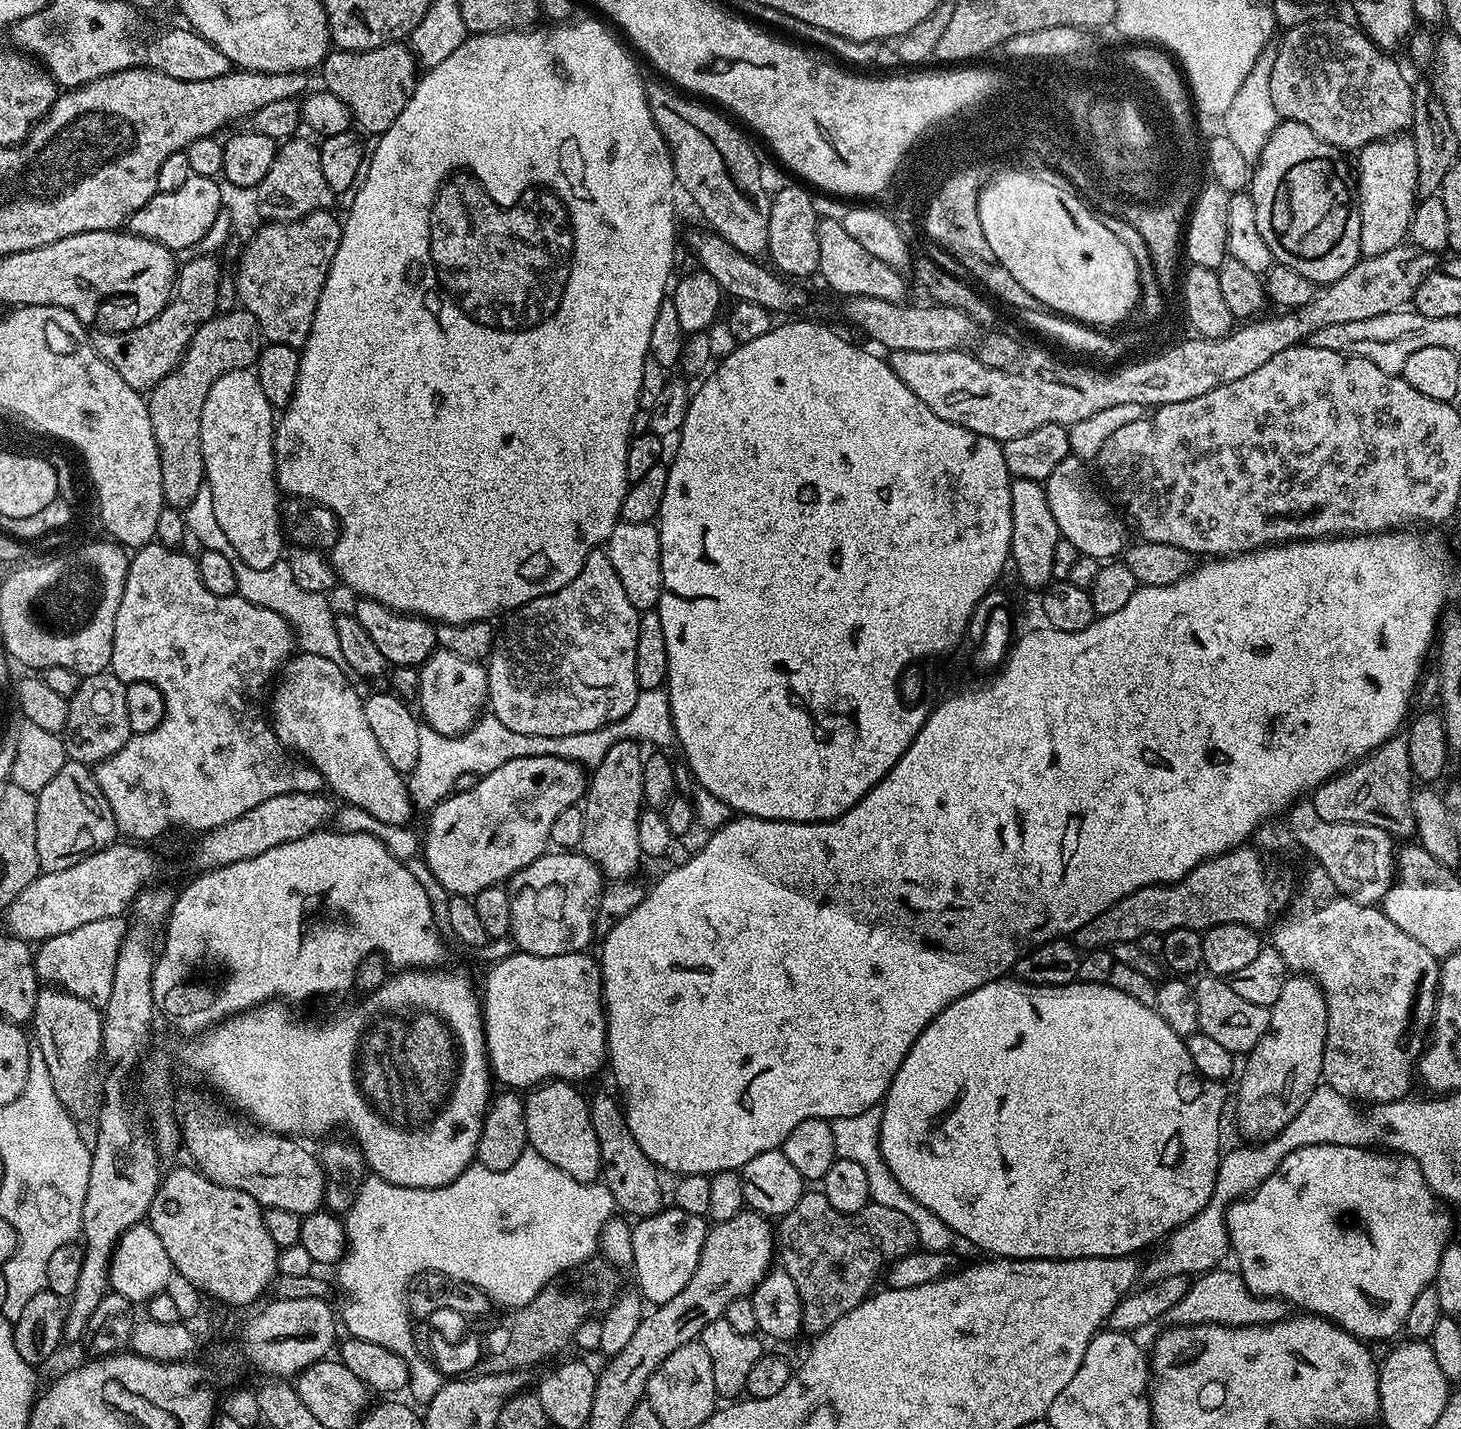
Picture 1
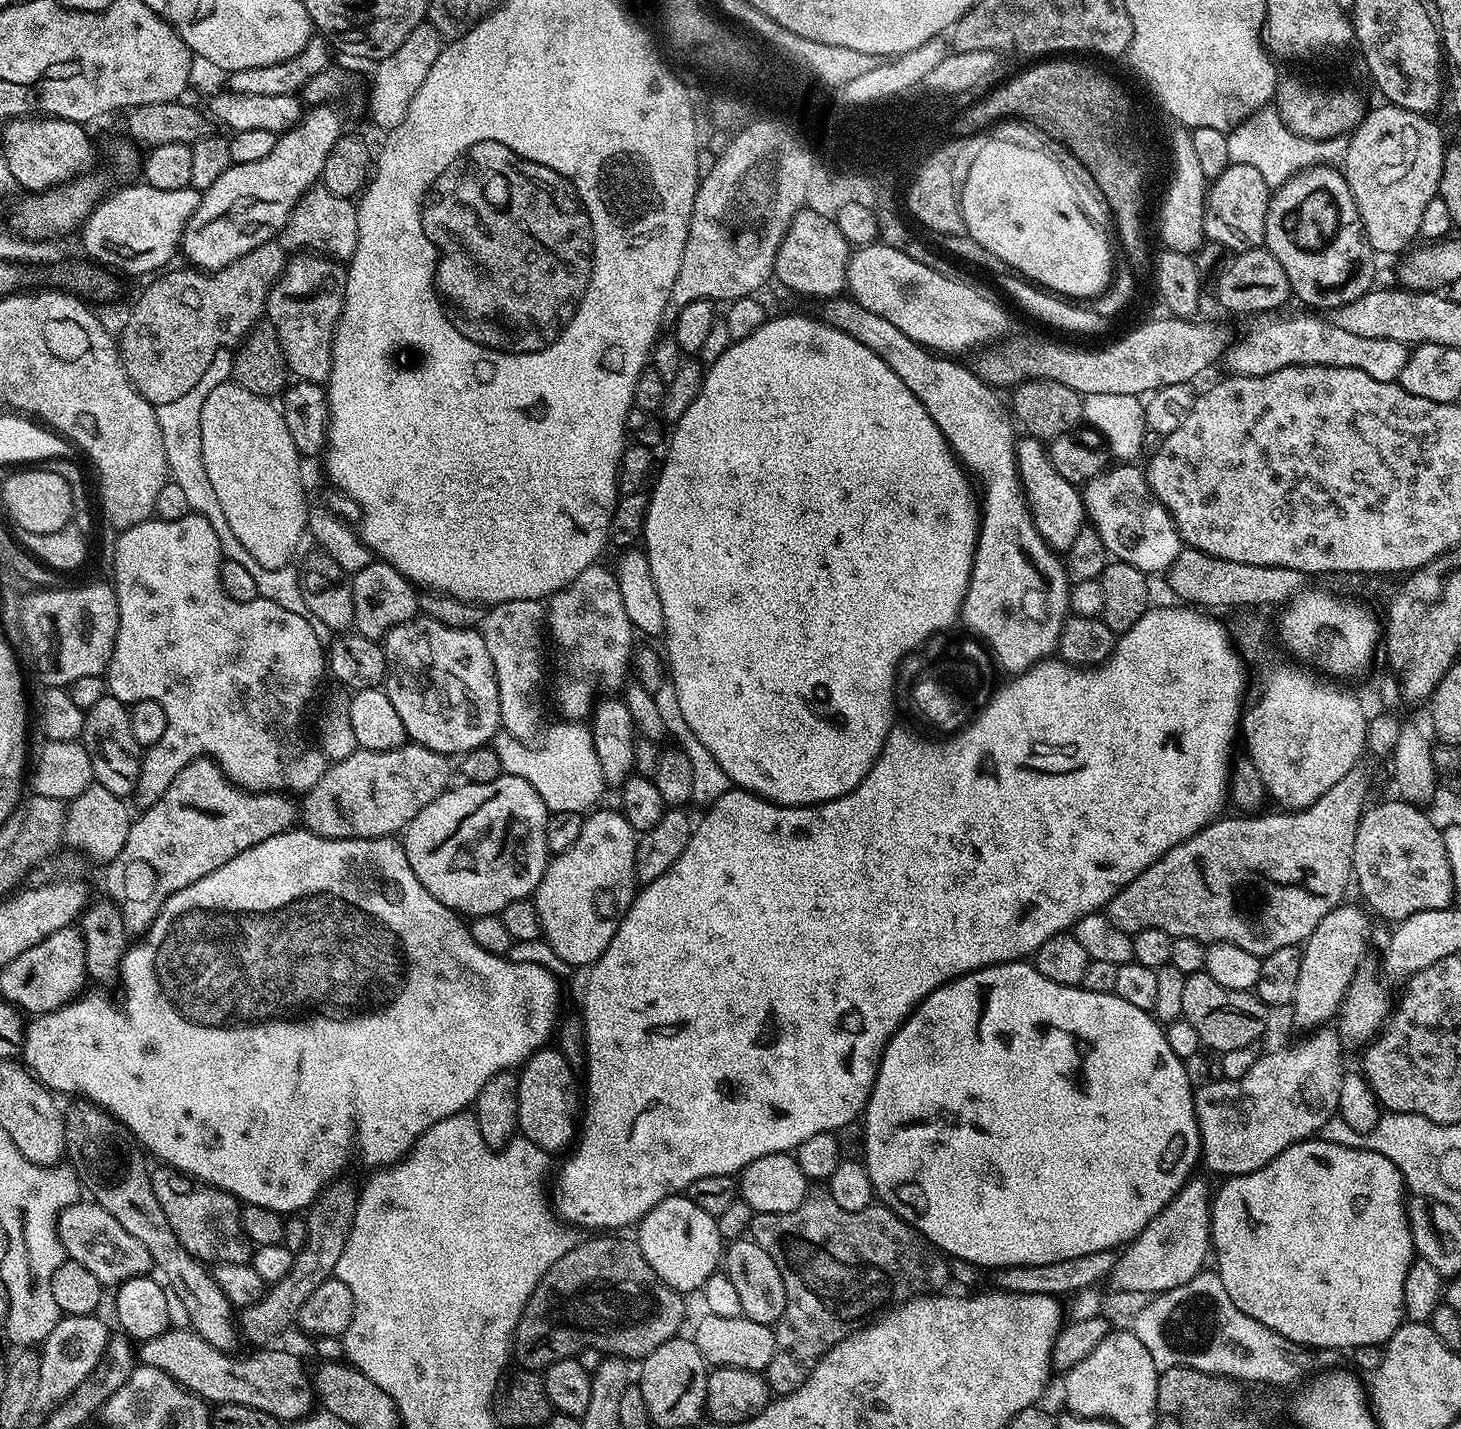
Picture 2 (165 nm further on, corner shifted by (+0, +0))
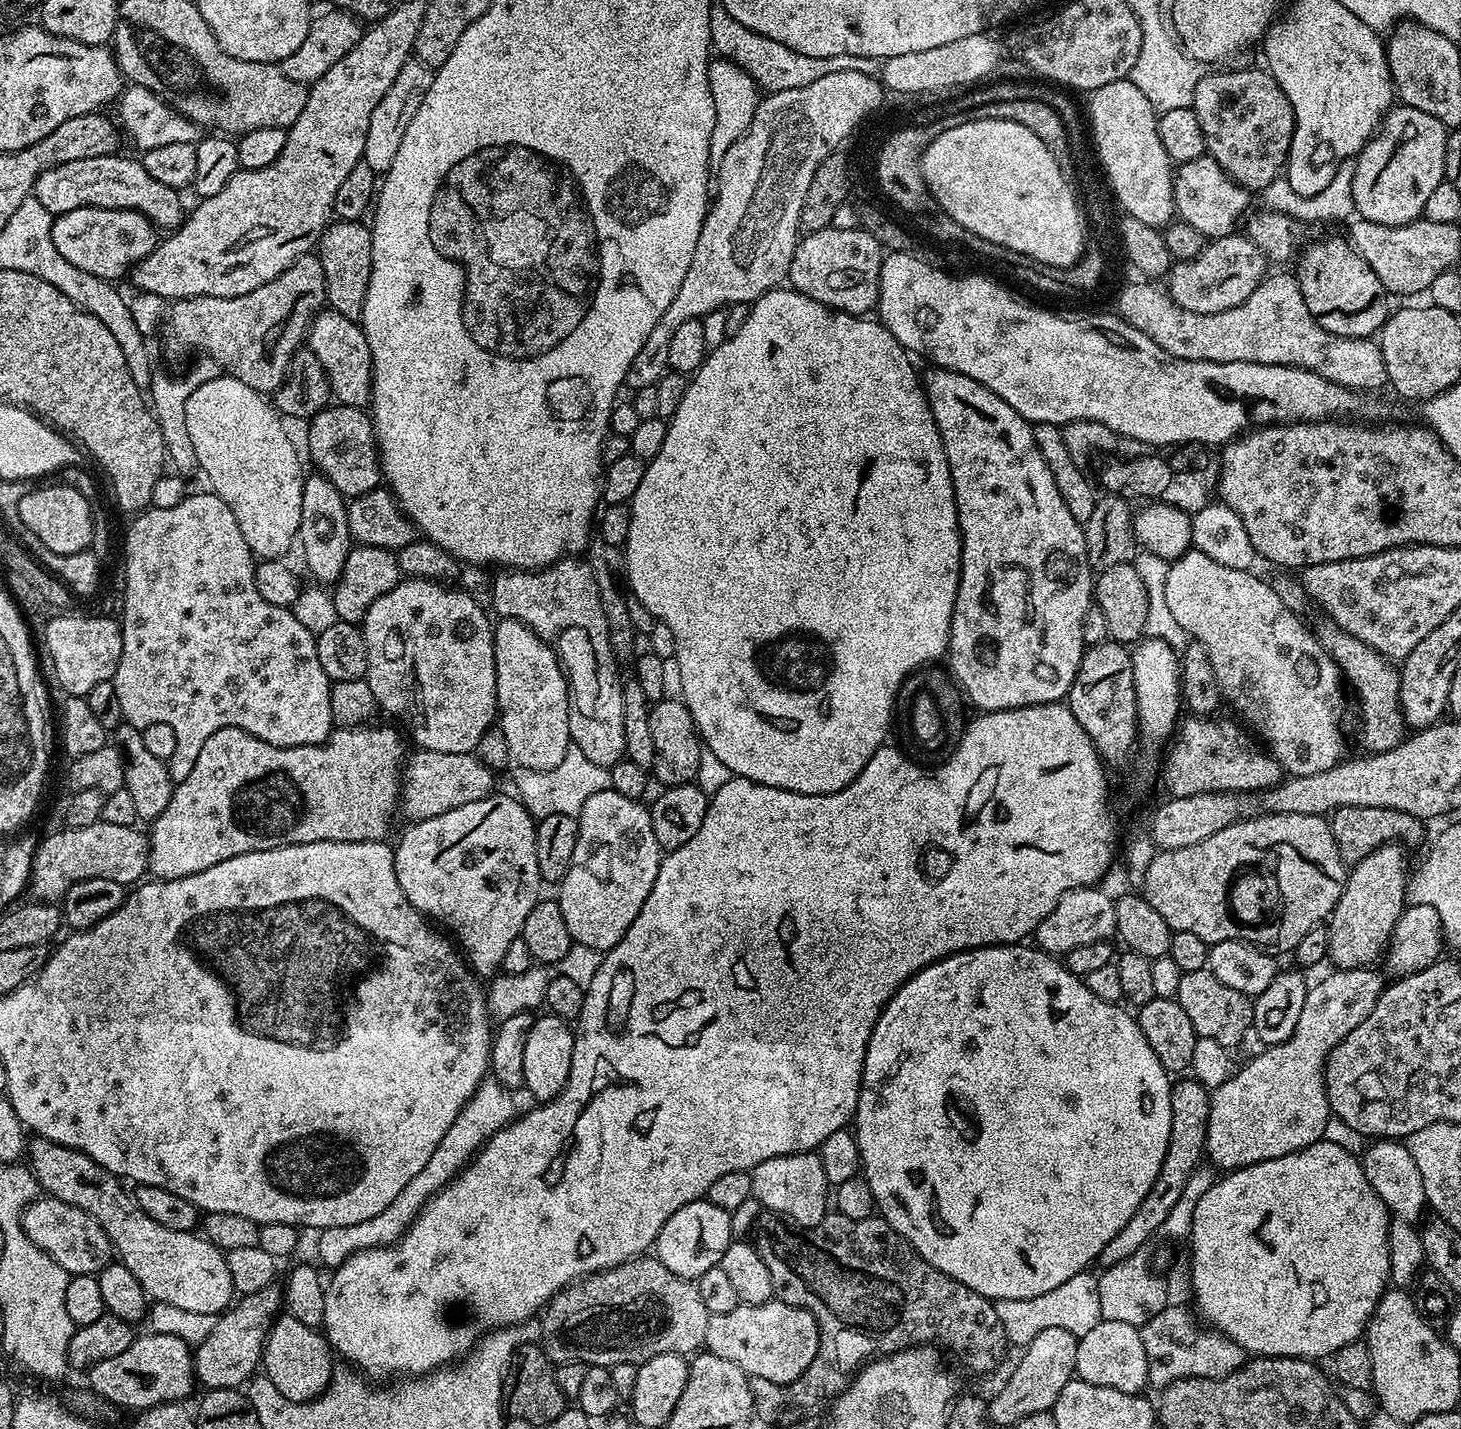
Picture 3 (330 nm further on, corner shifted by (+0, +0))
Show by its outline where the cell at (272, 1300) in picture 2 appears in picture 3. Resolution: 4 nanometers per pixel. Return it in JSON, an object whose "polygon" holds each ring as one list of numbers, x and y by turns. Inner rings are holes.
{"polygon":[[275,1283,249,1296,240,1296,222,1312,213,1321,210,1334,194,1350,193,1373,199,1385,201,1382,208,1390,243,1387,259,1369,267,1332,281,1312,282,1292]]}

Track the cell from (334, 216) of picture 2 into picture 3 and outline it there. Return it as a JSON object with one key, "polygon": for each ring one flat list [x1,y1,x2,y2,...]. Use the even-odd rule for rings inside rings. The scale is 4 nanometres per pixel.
{"polygon":[[337,219,329,223,320,236,318,255,322,262,324,277,328,283,327,303,331,311,346,318,359,321,362,306,366,302,366,290,372,269,372,229,359,220]]}

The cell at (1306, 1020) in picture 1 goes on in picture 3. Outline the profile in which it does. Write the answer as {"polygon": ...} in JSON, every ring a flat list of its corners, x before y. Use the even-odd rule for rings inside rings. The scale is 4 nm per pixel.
{"polygon":[[1399,843,1384,844,1378,850,1374,850,1370,855,1351,865,1344,881,1342,898,1334,906,1330,919,1326,924,1328,933,1328,955,1329,961,1333,960,1337,969,1362,968,1371,965,1372,960,1381,959,1382,953,1387,949,1389,940,1392,939,1392,931,1398,922,1398,918,1403,914,1406,907,1406,893,1410,876,1408,860,1404,857,1405,849]]}

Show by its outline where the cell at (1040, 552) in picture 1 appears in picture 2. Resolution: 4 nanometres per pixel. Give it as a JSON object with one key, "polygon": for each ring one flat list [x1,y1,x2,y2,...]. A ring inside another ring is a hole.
{"polygon":[[1023,435,1016,441,1016,465,1020,481,1024,487,1024,497,1028,499,1028,509,1034,518,1034,526,1038,534,1042,534,1044,541,1054,549,1057,554,1065,554,1077,539,1078,532,1086,524,1086,513,1084,511,1084,498,1081,489,1077,485,1066,482,1058,470,1054,470,1054,462,1048,457,1045,441,1030,435]]}

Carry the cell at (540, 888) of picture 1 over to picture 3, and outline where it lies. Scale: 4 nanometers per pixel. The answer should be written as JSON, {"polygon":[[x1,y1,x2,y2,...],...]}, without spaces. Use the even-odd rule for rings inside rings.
{"polygon":[[611,788,586,798,578,819,578,842,572,865,558,882,558,903,573,941,603,954,638,918,638,910,658,878,662,849,654,838,651,811,641,801,622,798]]}

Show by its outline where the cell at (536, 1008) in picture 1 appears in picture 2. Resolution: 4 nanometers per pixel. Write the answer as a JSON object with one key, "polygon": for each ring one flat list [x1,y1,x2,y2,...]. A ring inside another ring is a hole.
{"polygon":[[289,830,274,838,266,838,266,842,258,842,258,846,230,858,226,866,218,866,218,870,206,874,206,878,198,878,198,882,186,886,186,890,178,890,178,894,166,898,162,910,156,915,151,926,137,939,140,941,133,948,131,945,120,959,118,984,119,987,124,987,124,1008,115,1008,100,992,85,991,69,1004,63,1004,61,1008,56,1008,53,1012,45,1012,29,1019,24,1029,22,1043,23,1067,27,1068,39,1084,43,1084,49,1092,53,1094,81,1092,84,1095,81,1097,87,1103,97,1104,99,1108,103,1108,149,1157,152,1155,156,1159,156,1162,174,1168,191,1179,199,1180,201,1184,208,1184,211,1188,221,1188,223,1192,229,1192,241,1205,266,1206,266,1210,274,1210,281,1214,300,1214,314,1204,320,1191,333,1183,339,1177,336,1175,347,1166,352,1151,356,1151,357,1158,368,1167,368,1170,387,1168,404,1159,408,1151,416,1145,418,1137,430,1126,434,1126,434,1122,450,1114,465,1111,475,1101,478,1090,482,1090,482,1086,486,1086,486,1082,490,1082,494,1074,519,1069,524,1061,529,1060,539,1048,545,1047,551,1041,548,1040,551,1036,553,1039,558,1028,558,1017,561,1015,560,984,556,981,559,980,557,973,546,970,534,962,514,962,507,956,495,956,482,950,482,946,474,942,471,927,457,913,442,906,442,902,438,902,438,898,434,898,434,894,430,894,430,890,426,890,426,886,418,882,418,874,410,870,404,845,399,839,379,836,369,840,328,840,324,836,307,830,296,831]]}

